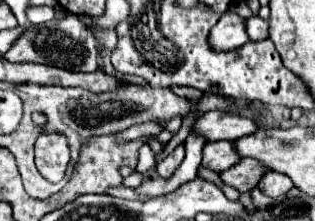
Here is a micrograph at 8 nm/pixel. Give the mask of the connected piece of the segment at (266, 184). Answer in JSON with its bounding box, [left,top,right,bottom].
[257,170,293,198]

